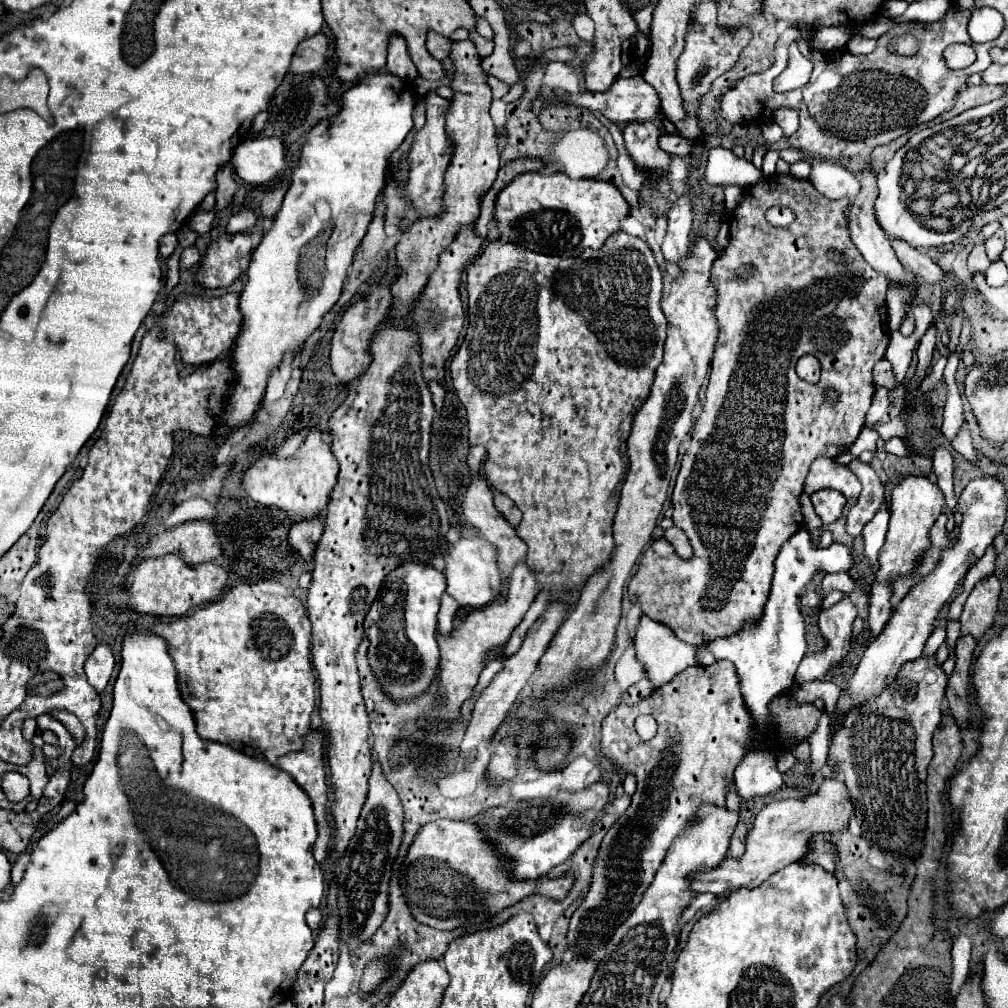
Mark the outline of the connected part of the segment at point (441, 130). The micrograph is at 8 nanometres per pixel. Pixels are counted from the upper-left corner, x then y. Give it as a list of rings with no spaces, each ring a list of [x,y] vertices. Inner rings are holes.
[[[429,92],[425,96],[425,102],[427,102],[427,122],[417,132],[415,142],[409,150],[409,156],[407,156],[409,176],[407,176],[403,190],[405,190],[405,198],[411,202],[411,206],[415,206],[419,218],[425,218],[425,216],[435,218],[435,216],[439,216],[439,212],[443,212],[443,192],[445,192],[443,176],[451,162],[453,142],[445,132],[445,112],[449,108],[449,100],[441,98],[435,92]]]

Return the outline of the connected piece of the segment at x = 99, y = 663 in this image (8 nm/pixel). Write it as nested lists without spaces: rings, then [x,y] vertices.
[[[99,644],[89,658],[85,660],[85,674],[91,686],[95,686],[97,690],[103,690],[113,674],[115,668],[115,658],[113,652],[107,644]]]

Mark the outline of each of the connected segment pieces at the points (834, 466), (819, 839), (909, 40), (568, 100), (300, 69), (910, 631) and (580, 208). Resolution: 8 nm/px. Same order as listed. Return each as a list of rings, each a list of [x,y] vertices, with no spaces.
[[[819,456],[809,470],[809,476],[805,480],[805,492],[813,494],[817,490],[837,490],[845,498],[857,498],[861,494],[861,484],[859,478],[845,466],[837,464],[835,458],[825,458]]]
[[[815,836],[811,840],[811,850],[807,854],[807,858],[803,862],[819,862],[825,870],[833,872],[833,866],[835,866],[835,848],[831,842],[827,842],[823,836]]]
[[[906,33],[891,39],[889,50],[897,56],[915,56],[919,52],[919,45],[911,33]]]
[[[641,76],[633,78],[617,78],[613,86],[607,92],[577,92],[577,94],[565,94],[561,104],[573,104],[587,110],[599,110],[605,118],[611,122],[643,122],[643,120],[657,120],[657,114],[661,110],[661,100],[651,84],[647,84]]]
[[[315,34],[311,38],[305,38],[289,64],[289,74],[309,74],[325,66],[329,52],[329,40],[323,34]]]
[[[983,476],[983,478],[971,480],[959,496],[957,510],[963,516],[957,542],[953,542],[949,548],[945,548],[941,552],[939,564],[907,592],[907,596],[893,610],[893,616],[889,618],[883,632],[865,648],[863,658],[859,660],[853,676],[847,682],[847,688],[843,688],[843,692],[837,700],[837,708],[835,708],[835,724],[837,726],[843,722],[843,718],[849,710],[859,708],[859,706],[867,704],[869,700],[877,698],[881,694],[881,690],[885,690],[897,678],[897,674],[905,662],[923,656],[923,648],[935,628],[937,614],[951,600],[955,588],[965,578],[969,568],[985,554],[987,546],[1003,530],[1005,514],[1007,514],[1005,486],[995,476]]]
[[[527,172],[507,184],[497,196],[495,220],[501,240],[515,242],[533,252],[571,258],[585,248],[599,250],[605,240],[621,230],[621,222],[629,216],[631,206],[613,182],[603,180],[571,180],[569,176]]]

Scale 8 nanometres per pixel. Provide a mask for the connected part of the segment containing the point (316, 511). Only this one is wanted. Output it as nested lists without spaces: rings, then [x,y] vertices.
[[[304,428],[299,434],[285,438],[279,446],[273,448],[277,460],[271,460],[271,456],[263,456],[241,474],[241,488],[257,504],[283,510],[291,524],[325,518],[327,504],[337,482],[339,466],[323,435],[317,428]]]

